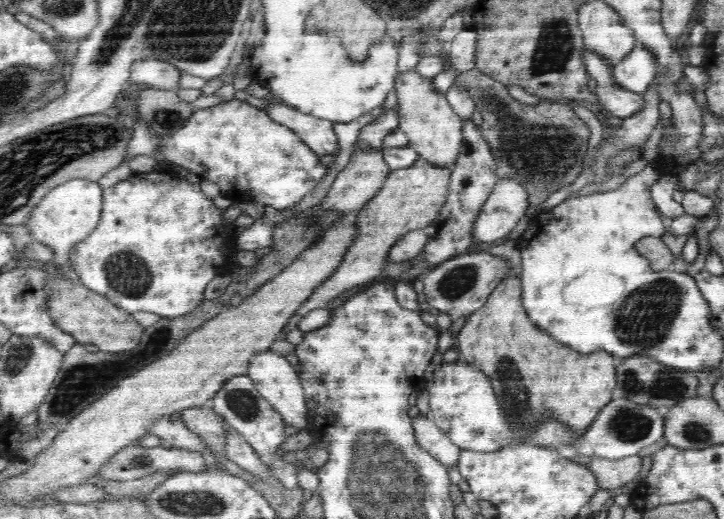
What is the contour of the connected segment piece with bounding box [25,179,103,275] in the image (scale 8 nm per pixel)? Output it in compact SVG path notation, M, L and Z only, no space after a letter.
M72 179L51 188L27 215L26 226L32 238L54 250L52 264L66 270L68 275L73 275L72 256L76 254L76 248L89 238L101 222L102 194L103 190L97 181Z

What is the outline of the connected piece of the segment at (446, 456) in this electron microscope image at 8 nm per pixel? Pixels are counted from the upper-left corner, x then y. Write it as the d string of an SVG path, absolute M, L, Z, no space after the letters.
M418 414L411 420L411 423L414 427L416 443L420 449L426 450L447 468L458 466L461 449L450 441L441 428L436 427L430 416Z

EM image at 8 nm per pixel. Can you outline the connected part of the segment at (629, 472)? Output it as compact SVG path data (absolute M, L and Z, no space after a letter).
M632 455L616 460L593 457L588 466L597 477L598 488L612 490L639 479L642 457Z

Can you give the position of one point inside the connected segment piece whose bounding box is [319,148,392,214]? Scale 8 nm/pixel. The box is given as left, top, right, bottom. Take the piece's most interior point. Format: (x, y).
(366, 171)

